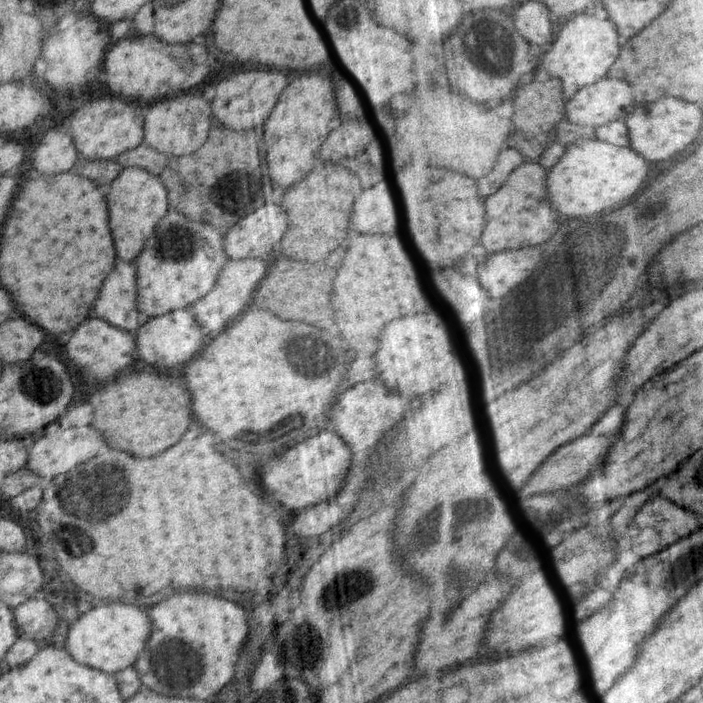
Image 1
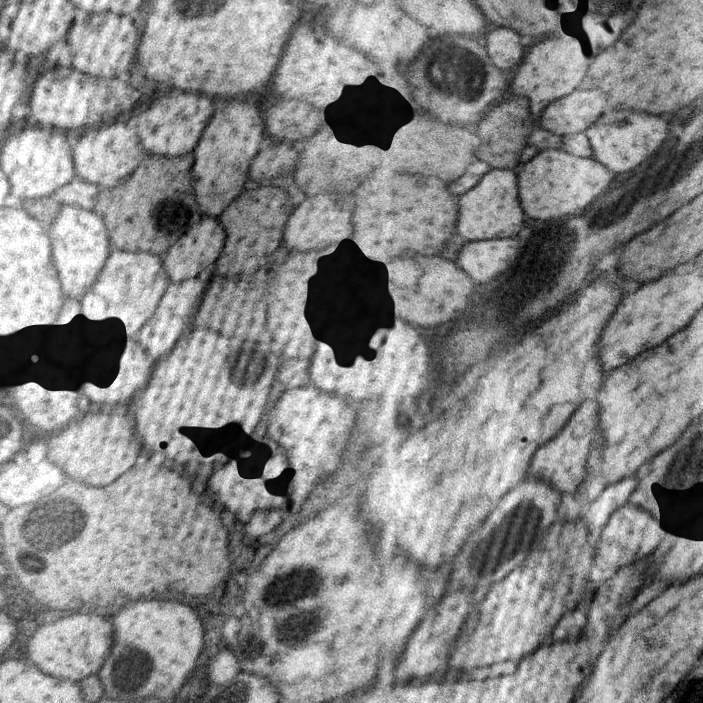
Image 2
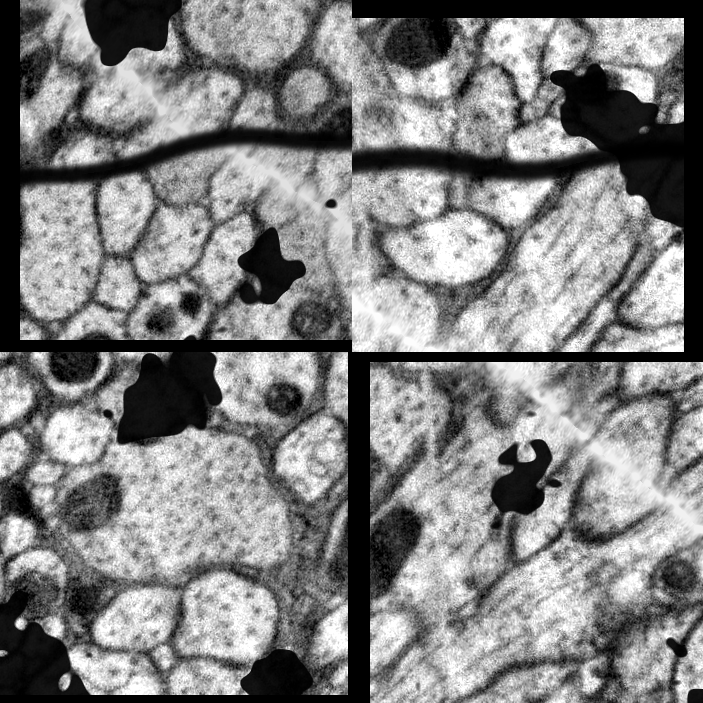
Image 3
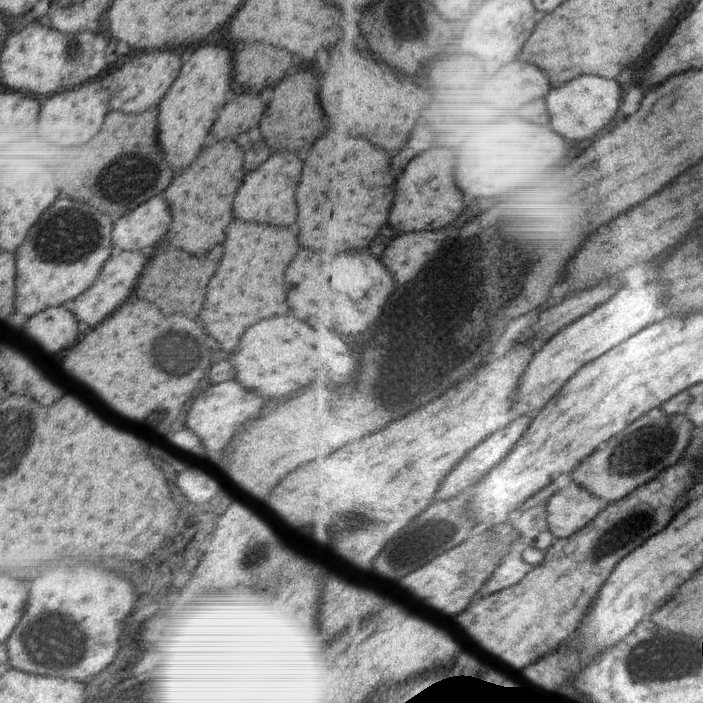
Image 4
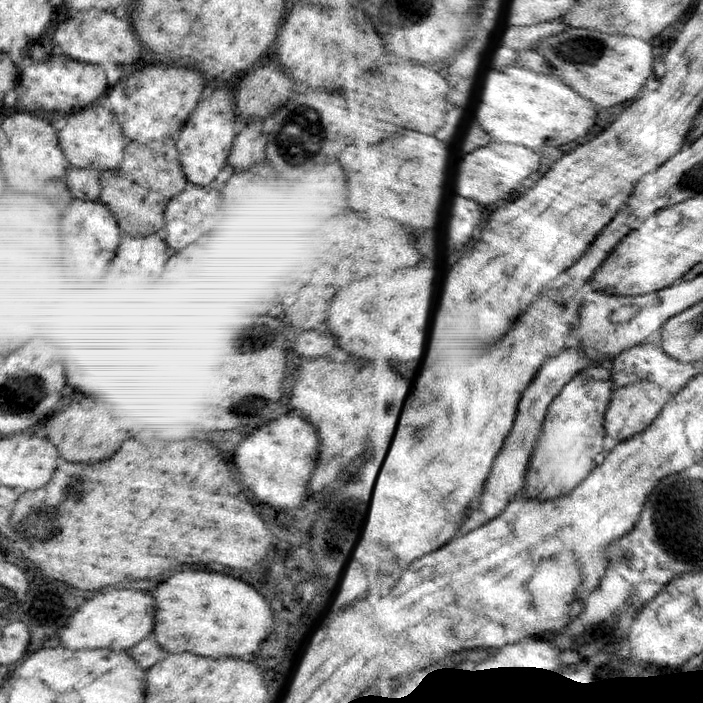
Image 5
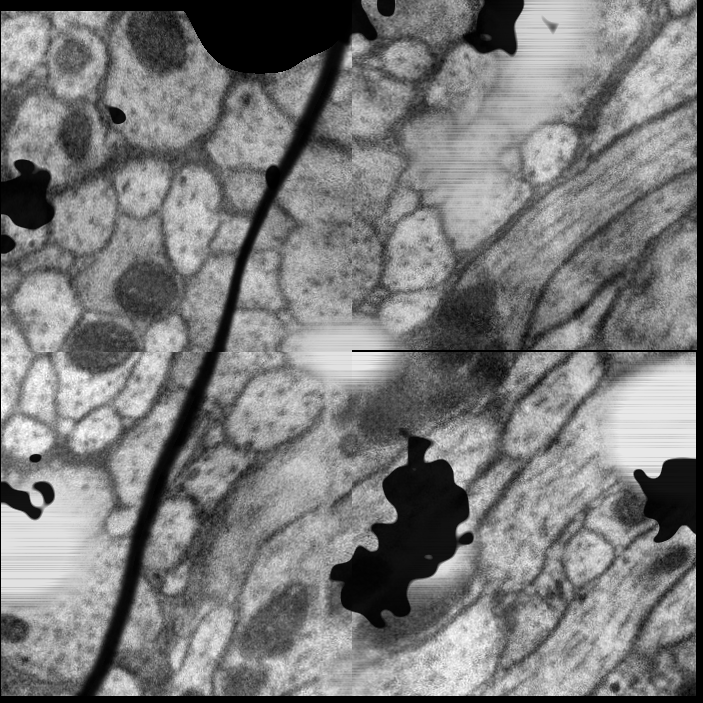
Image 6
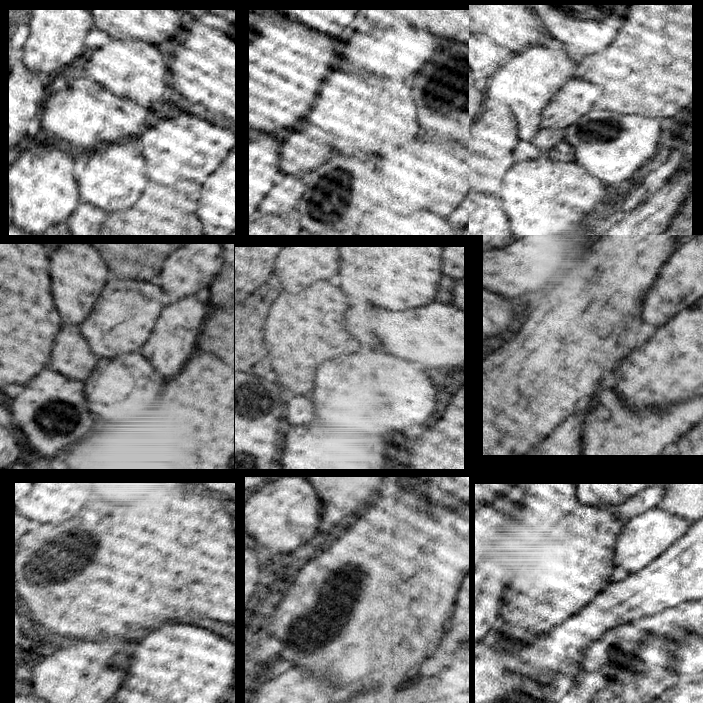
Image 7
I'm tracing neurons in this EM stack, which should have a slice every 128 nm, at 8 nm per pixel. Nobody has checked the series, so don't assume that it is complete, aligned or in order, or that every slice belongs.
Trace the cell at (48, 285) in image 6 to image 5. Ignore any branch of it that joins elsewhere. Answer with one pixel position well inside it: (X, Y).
(90, 235)

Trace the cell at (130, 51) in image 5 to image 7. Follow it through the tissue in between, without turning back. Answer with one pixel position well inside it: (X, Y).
(132, 70)

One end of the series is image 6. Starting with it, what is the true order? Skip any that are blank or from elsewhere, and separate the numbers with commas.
6, 4, 1, 2, 7, 3, 5

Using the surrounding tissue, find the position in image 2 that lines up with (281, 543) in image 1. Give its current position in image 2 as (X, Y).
(220, 546)

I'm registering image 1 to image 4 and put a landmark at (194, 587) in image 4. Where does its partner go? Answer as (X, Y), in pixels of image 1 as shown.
(285, 618)

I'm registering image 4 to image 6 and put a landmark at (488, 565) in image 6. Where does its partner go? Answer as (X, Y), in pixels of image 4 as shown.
(472, 519)

